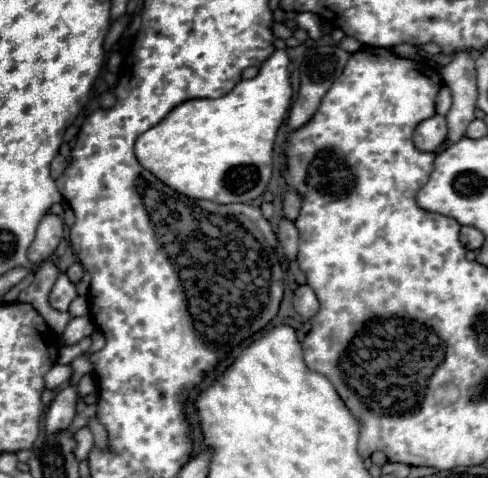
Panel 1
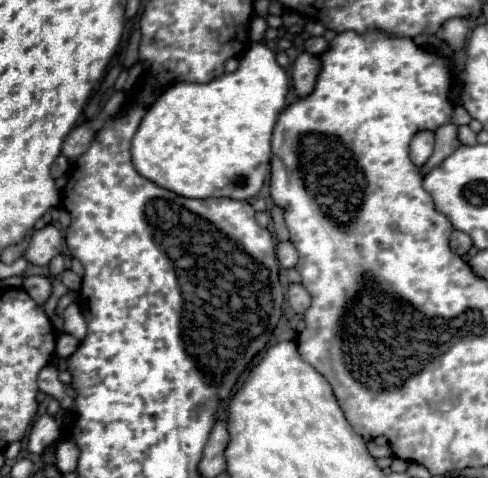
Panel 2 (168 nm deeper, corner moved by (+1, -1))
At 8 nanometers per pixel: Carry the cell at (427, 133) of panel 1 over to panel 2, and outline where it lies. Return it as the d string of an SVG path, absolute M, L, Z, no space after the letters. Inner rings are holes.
M429 130L417 132L413 136L413 154L409 154L411 162L415 166L423 166L427 162L427 158L433 154L433 144L435 144L435 134L433 132L429 132Z

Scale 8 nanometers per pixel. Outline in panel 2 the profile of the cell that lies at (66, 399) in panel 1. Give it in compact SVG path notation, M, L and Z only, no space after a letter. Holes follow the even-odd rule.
M43 414L35 420L31 432L29 432L29 440L27 440L27 450L33 454L41 454L45 450L45 446L53 444L61 434L61 428L57 426L55 418L49 414Z

